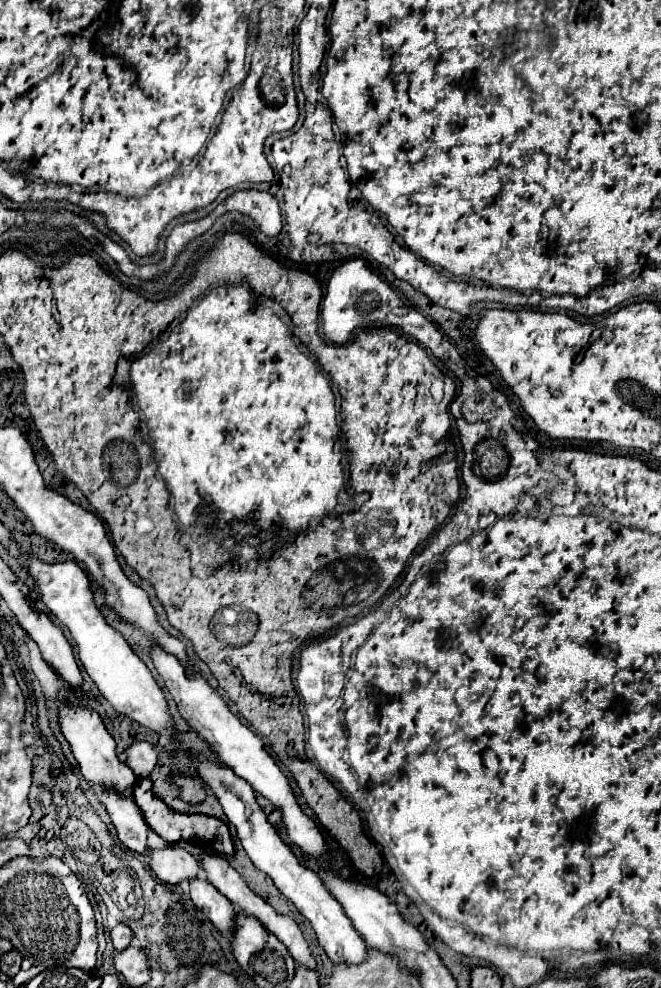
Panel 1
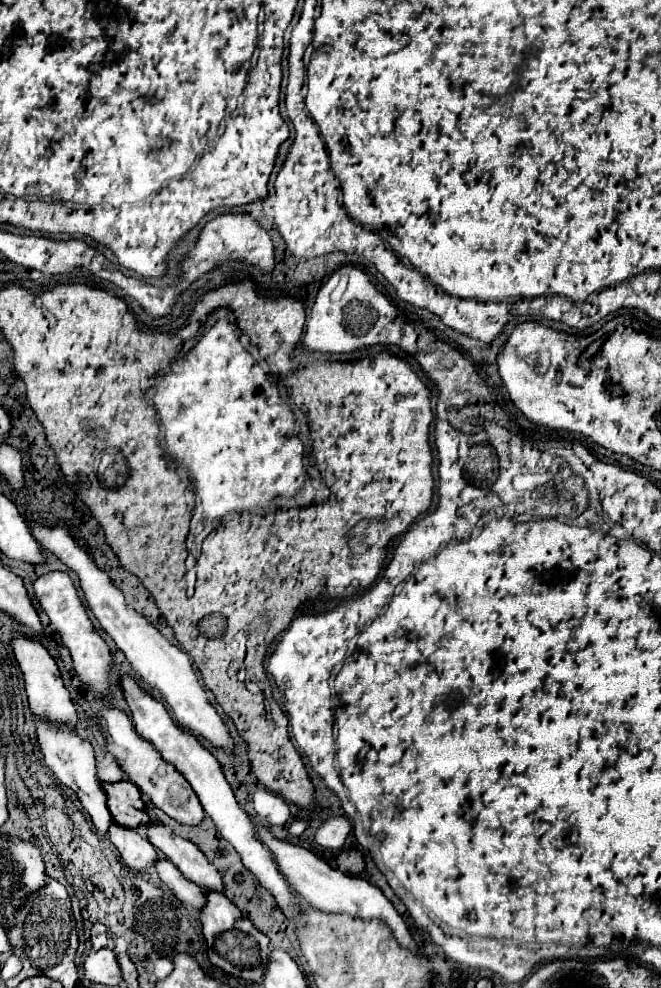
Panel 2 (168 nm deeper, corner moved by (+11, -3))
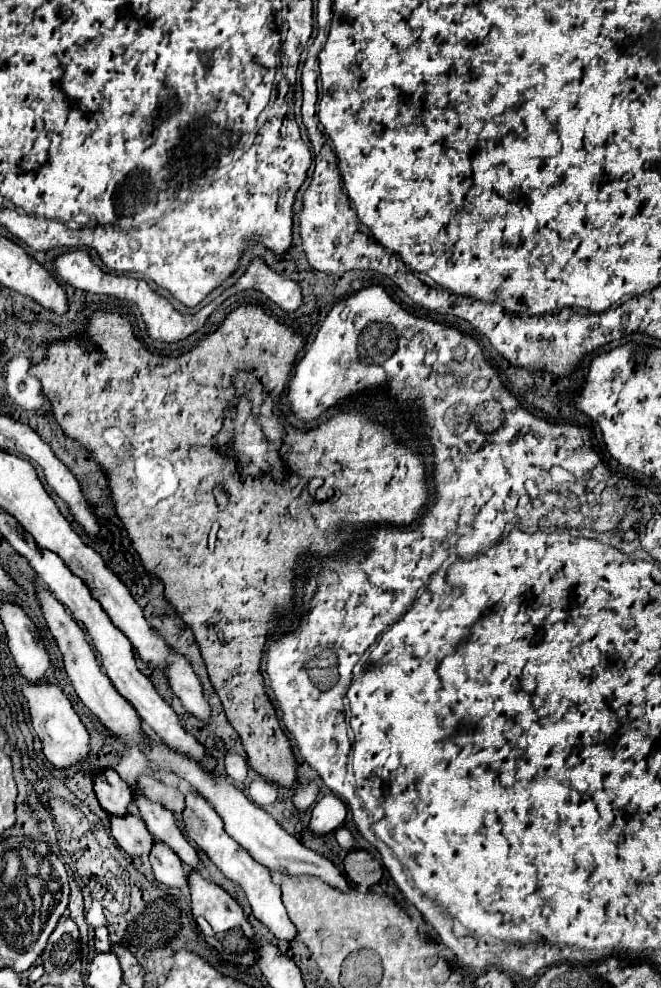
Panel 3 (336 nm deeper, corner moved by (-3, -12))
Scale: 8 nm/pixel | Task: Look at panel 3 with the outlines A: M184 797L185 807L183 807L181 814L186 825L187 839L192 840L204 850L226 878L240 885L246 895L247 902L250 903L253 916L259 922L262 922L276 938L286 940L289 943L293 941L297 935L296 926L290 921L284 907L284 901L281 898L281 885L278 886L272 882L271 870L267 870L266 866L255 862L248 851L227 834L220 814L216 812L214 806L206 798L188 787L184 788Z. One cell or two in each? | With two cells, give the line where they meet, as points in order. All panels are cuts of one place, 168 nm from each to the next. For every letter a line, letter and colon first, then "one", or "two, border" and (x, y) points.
A: one

